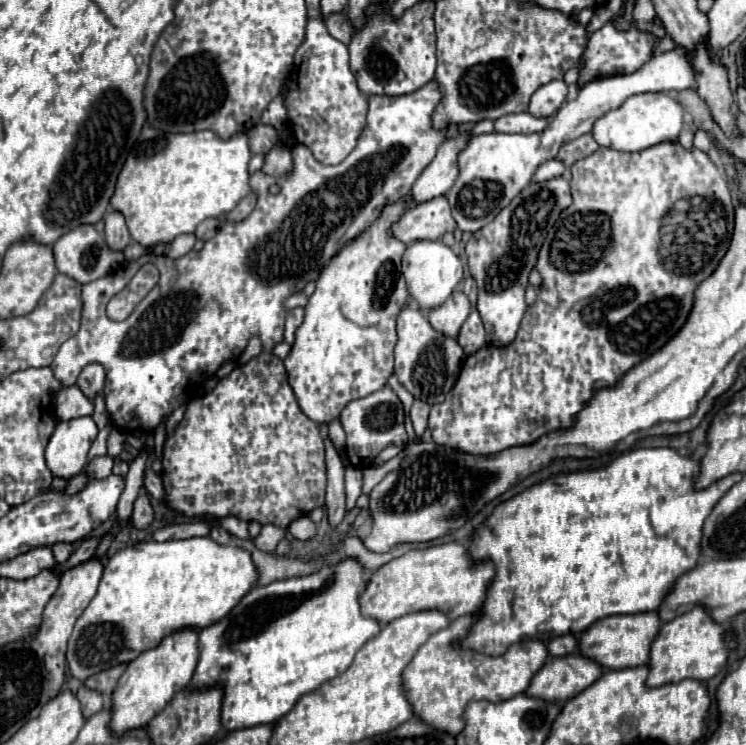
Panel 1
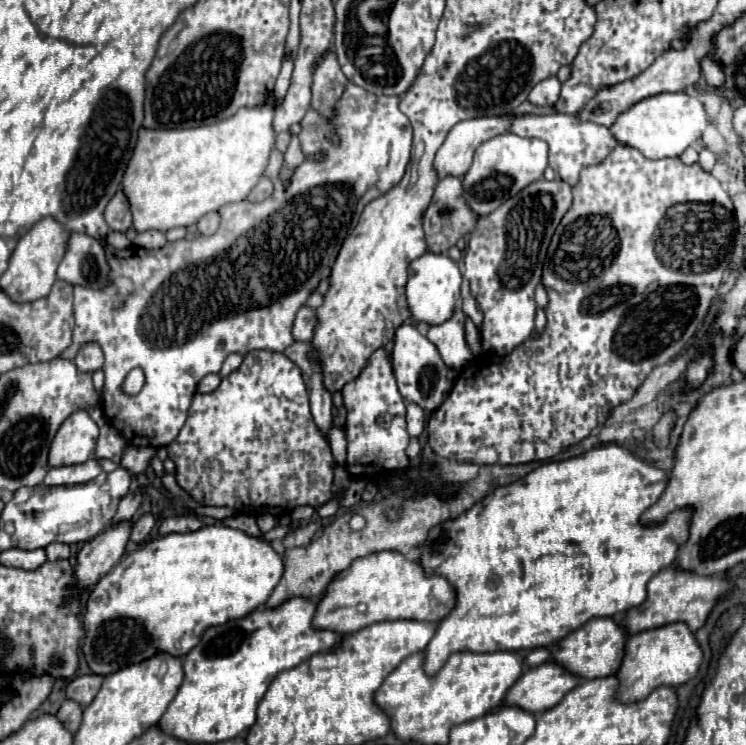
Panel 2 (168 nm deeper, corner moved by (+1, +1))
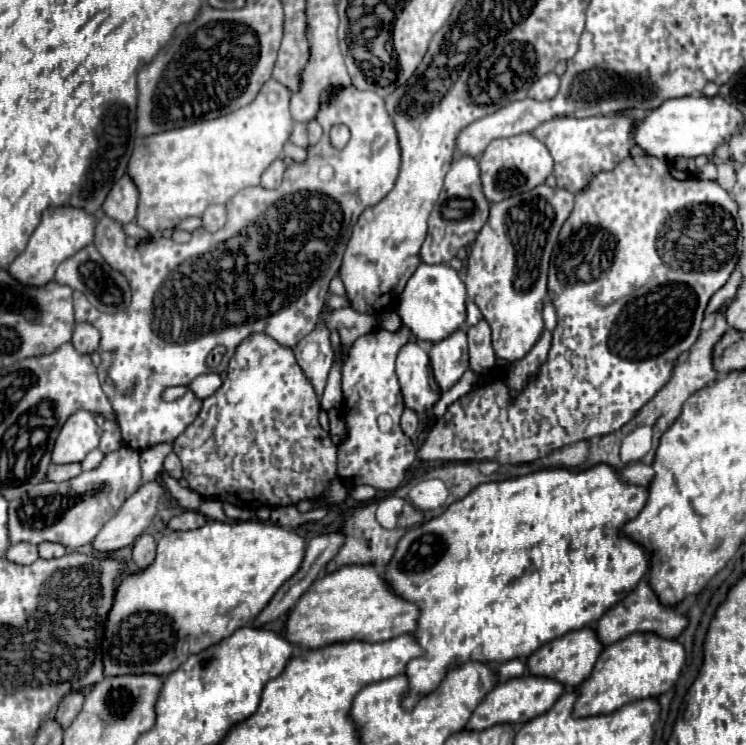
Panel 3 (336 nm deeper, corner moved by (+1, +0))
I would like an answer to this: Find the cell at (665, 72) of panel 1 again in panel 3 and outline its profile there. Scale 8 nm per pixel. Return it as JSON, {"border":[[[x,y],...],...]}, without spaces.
{"border":[[[518,134],[512,138],[500,138],[490,142],[478,162],[482,192],[492,204],[516,194],[524,194],[538,184],[544,184],[544,180],[552,174],[552,158],[548,154],[548,148],[542,142],[536,142],[532,134]]]}

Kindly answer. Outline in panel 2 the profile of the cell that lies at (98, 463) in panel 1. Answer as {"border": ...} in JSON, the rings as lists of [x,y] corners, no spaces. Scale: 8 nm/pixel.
{"border":[[[92,457],[80,465],[68,465],[68,467],[52,467],[44,479],[44,485],[76,485],[76,483],[88,483],[100,475],[98,461]]]}

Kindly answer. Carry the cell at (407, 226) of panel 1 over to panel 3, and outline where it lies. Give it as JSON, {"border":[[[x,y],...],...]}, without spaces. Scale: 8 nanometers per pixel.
{"border":[[[470,156],[456,158],[446,174],[444,188],[442,188],[440,198],[430,214],[430,220],[428,220],[428,238],[426,238],[422,252],[420,252],[422,262],[448,264],[462,246],[476,240],[480,228],[488,220],[488,210],[490,210],[490,204],[484,198],[482,188],[480,188],[478,160],[470,158]]]}

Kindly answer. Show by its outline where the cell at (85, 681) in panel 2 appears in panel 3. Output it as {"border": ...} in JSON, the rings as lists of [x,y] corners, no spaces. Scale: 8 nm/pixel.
{"border":[[[70,692],[68,696],[64,696],[56,712],[56,722],[60,722],[62,728],[68,728],[82,710],[82,704],[84,704],[84,692]]]}

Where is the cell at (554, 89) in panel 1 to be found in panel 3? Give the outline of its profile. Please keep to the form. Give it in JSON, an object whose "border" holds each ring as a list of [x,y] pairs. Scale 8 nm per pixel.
{"border":[[[550,72],[532,84],[532,88],[528,90],[528,96],[534,100],[550,100],[556,96],[558,88],[560,88],[560,78],[554,72]]]}

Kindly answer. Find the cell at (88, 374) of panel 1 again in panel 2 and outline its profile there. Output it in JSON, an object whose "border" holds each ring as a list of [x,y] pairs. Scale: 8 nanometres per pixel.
{"border":[[[84,343],[76,357],[74,357],[74,363],[80,371],[86,371],[86,373],[92,373],[96,369],[102,369],[102,363],[104,363],[104,355],[102,355],[102,349],[98,343]]]}

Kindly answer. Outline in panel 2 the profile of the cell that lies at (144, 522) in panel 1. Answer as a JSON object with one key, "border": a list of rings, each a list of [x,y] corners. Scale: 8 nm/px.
{"border":[[[144,513],[144,515],[134,523],[134,527],[132,527],[132,541],[134,541],[134,543],[144,543],[144,541],[148,539],[152,527],[154,527],[154,517],[152,517],[150,513]]]}

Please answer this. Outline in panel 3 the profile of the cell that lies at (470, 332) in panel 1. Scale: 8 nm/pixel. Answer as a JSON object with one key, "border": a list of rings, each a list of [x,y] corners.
{"border":[[[468,300],[468,302],[466,302],[466,326],[476,324],[478,320],[482,320],[482,314],[480,314],[478,306],[476,306],[472,300]]]}

